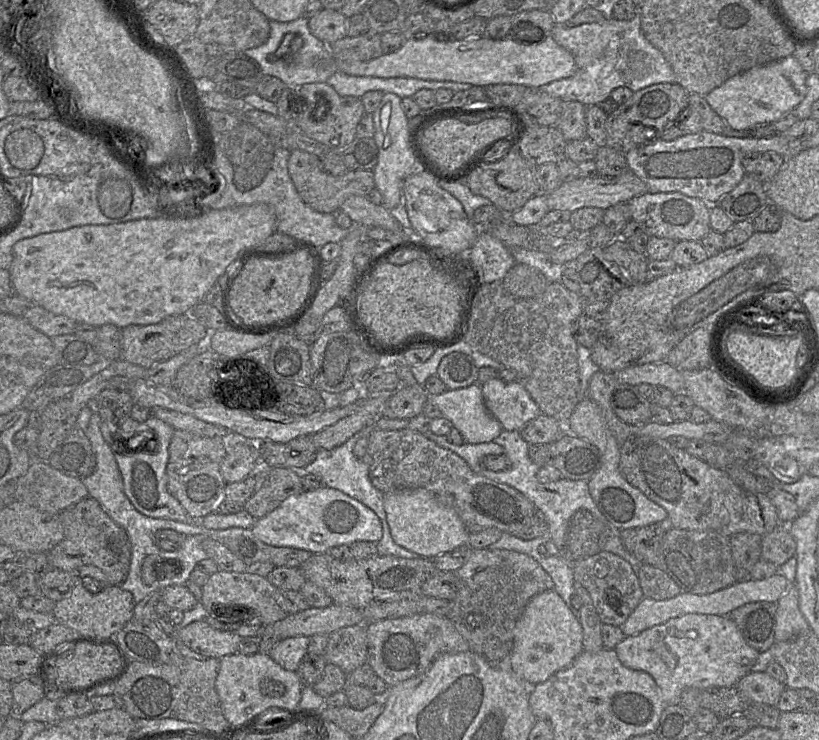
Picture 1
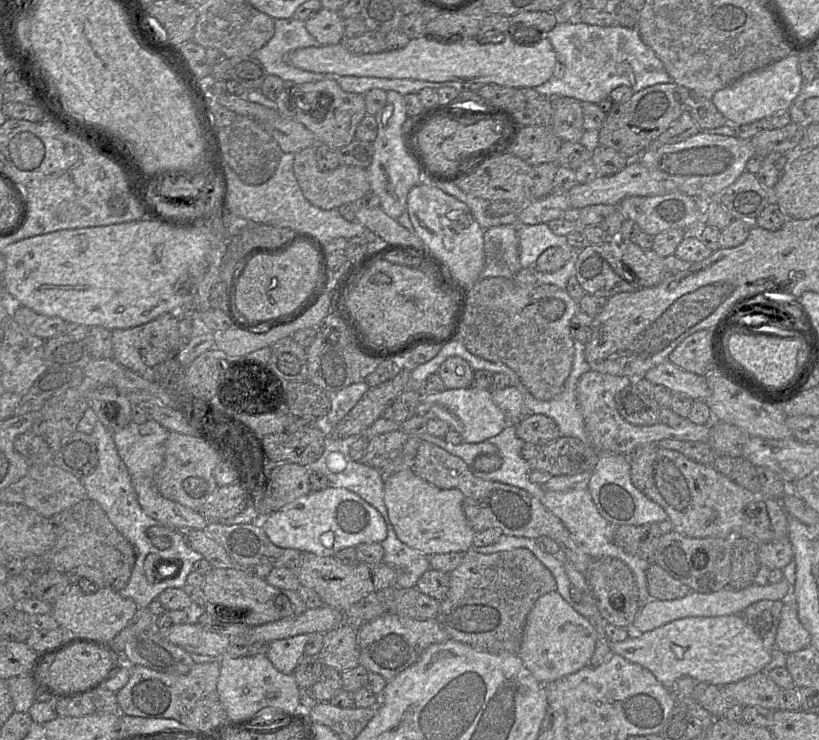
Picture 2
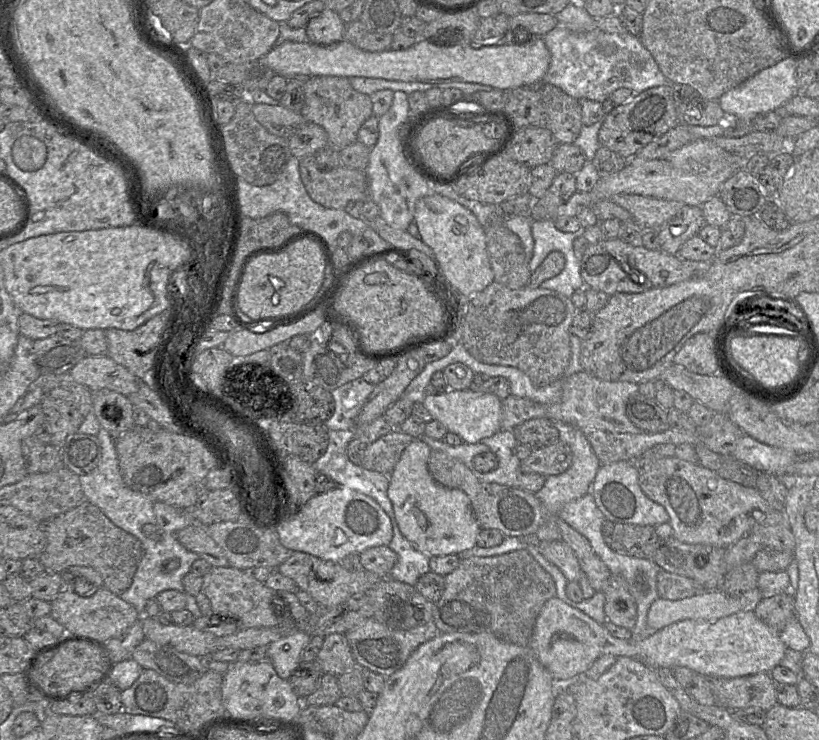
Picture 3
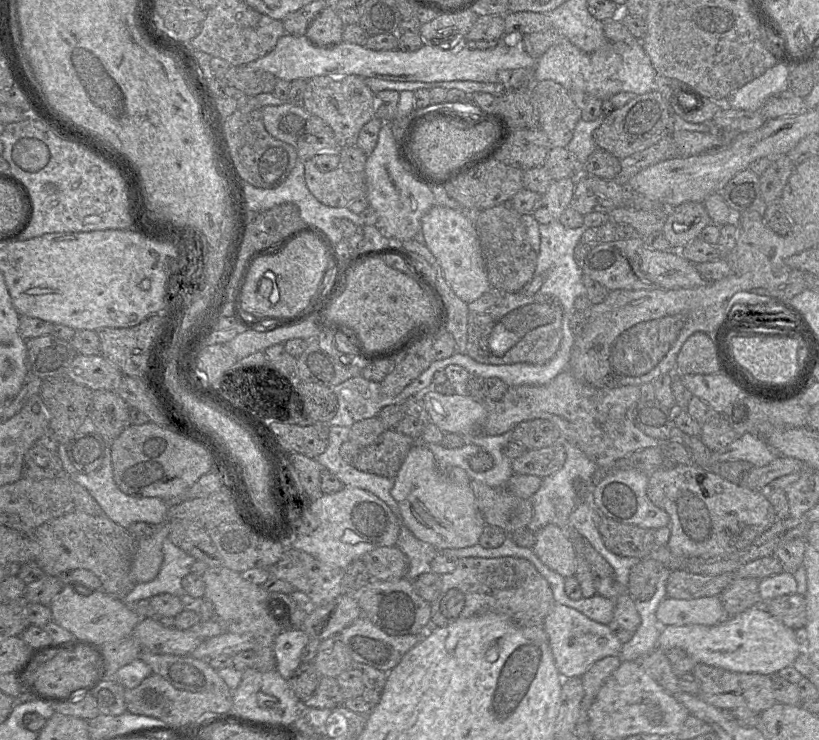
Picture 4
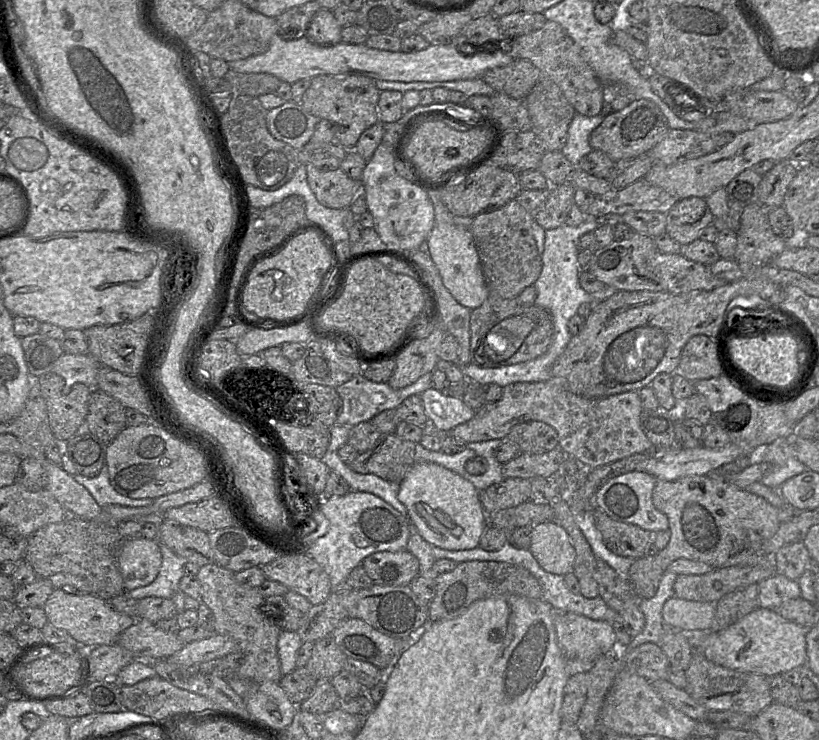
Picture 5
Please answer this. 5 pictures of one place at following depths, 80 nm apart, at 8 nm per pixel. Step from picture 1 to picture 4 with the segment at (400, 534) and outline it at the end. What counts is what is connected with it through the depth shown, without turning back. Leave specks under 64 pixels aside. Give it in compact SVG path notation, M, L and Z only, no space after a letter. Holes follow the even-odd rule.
M417 443L406 455L391 490L404 523L421 541L437 550L465 548L479 542L486 523L480 513L470 478L460 467L439 464L425 443Z

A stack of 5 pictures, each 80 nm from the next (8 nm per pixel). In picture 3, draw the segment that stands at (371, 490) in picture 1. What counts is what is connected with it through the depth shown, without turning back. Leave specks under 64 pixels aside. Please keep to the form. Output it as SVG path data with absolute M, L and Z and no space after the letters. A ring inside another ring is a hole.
M354 428L329 430L329 443L325 452L312 463L316 472L323 472L329 475L340 487L347 487L370 496L378 502L390 519L396 520L393 504L387 494L389 474L366 469L348 458L347 445L354 437Z

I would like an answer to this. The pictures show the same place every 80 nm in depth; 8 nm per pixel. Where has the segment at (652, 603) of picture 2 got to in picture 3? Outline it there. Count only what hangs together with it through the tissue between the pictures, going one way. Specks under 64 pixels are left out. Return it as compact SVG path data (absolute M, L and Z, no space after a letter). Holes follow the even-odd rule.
M758 588L739 597L728 596L722 590L713 590L704 591L681 600L657 598L648 610L647 625L652 631L658 631L672 623L682 620L714 621L733 615L739 611L753 610L762 599L763 595Z

